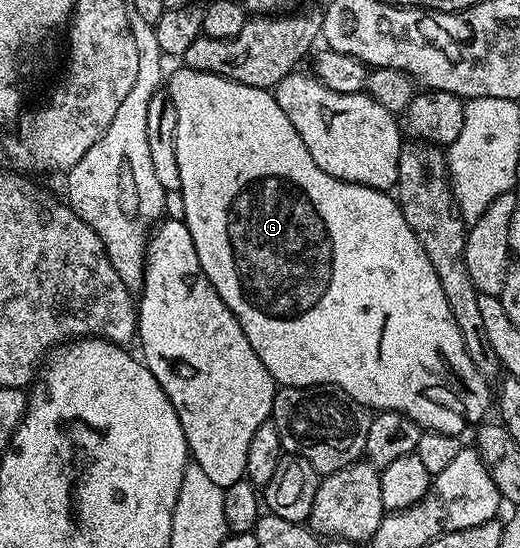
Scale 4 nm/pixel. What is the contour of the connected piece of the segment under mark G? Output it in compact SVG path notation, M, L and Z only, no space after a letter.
M179 67L172 77L170 74L165 92L177 107L177 168L181 171L179 193L183 197L181 220L189 227L189 235L193 235L201 271L205 271L225 307L229 307L237 323L241 323L245 339L249 339L253 351L257 351L257 359L265 363L273 380L280 386L335 385L372 411L404 413L417 422L420 429L433 433L459 435L470 421L482 422L487 408L493 405L492 386L490 389L488 378L473 367L473 359L469 359L469 351L465 351L465 339L461 339L461 331L457 331L457 323L453 323L453 311L449 311L445 291L441 291L441 279L437 279L437 271L433 271L425 247L421 247L417 235L413 235L413 227L405 223L398 200L390 192L342 181L329 175L329 171L321 171L313 155L309 155L309 147L301 143L297 127L293 127L285 111L277 107L274 92L186 67Z

